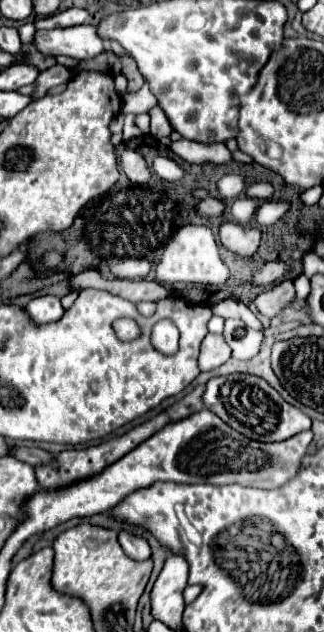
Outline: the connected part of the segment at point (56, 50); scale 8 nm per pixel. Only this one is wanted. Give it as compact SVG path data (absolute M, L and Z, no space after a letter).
M94 25L38 31L34 45L46 57L68 55L78 61L92 59L104 51L104 41L98 37L98 29Z

